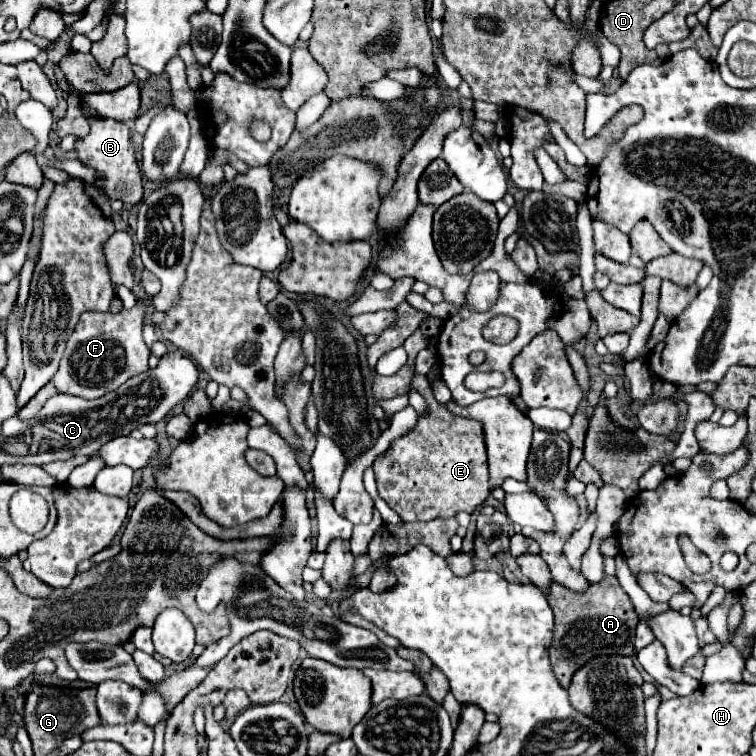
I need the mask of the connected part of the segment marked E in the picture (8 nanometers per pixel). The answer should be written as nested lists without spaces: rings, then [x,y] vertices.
[[[413,375],[411,389],[419,391],[427,399],[429,415],[419,417],[417,427],[407,437],[393,441],[389,451],[373,463],[379,497],[407,523],[455,517],[459,511],[475,513],[489,497],[483,425],[475,419],[459,417],[449,409],[439,407],[425,375]]]

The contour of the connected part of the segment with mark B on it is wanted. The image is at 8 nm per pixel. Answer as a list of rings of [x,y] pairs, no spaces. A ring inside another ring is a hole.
[[[81,105],[83,115],[91,119],[91,131],[87,137],[77,139],[75,151],[83,165],[97,171],[95,185],[101,187],[109,199],[121,199],[123,203],[139,203],[143,199],[143,187],[141,187],[141,169],[135,159],[135,149],[131,143],[131,131],[125,123],[119,123],[115,119],[103,119],[91,109],[89,105]]]

